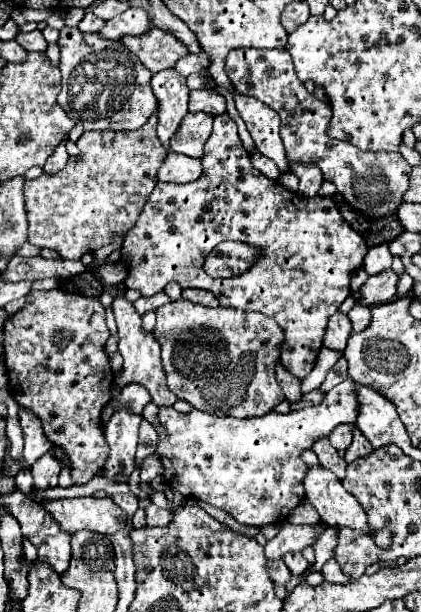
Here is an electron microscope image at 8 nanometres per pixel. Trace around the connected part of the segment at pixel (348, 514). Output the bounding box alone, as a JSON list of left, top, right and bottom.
[304,467,392,549]

